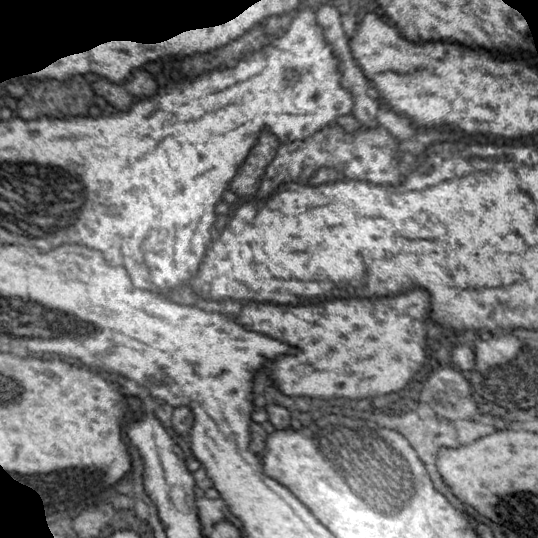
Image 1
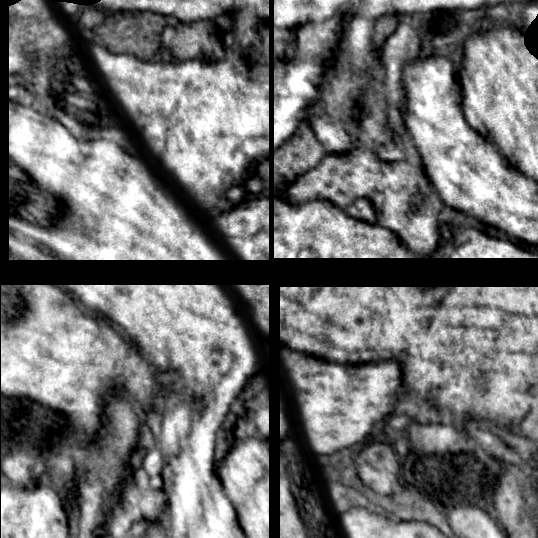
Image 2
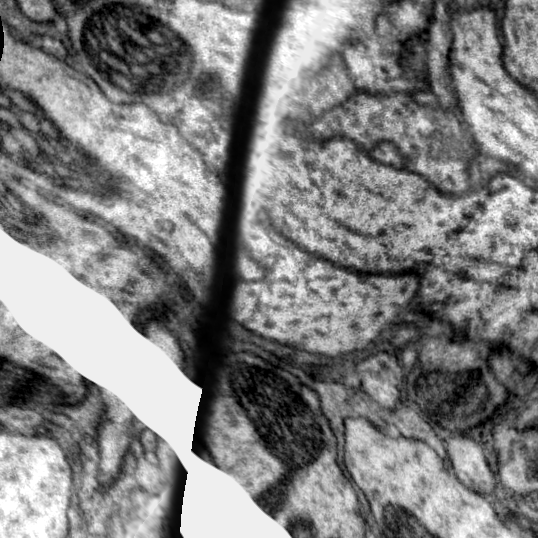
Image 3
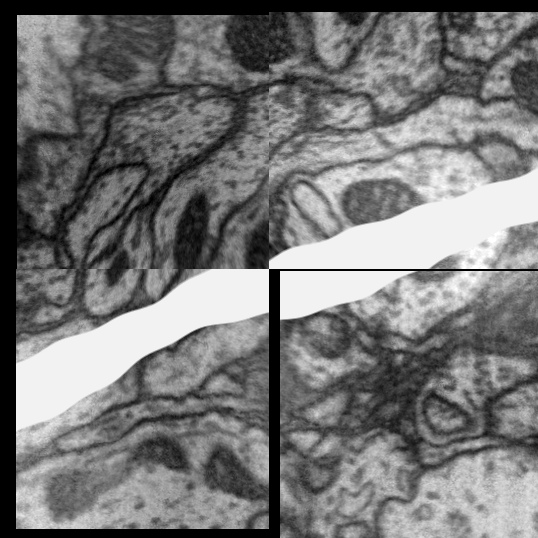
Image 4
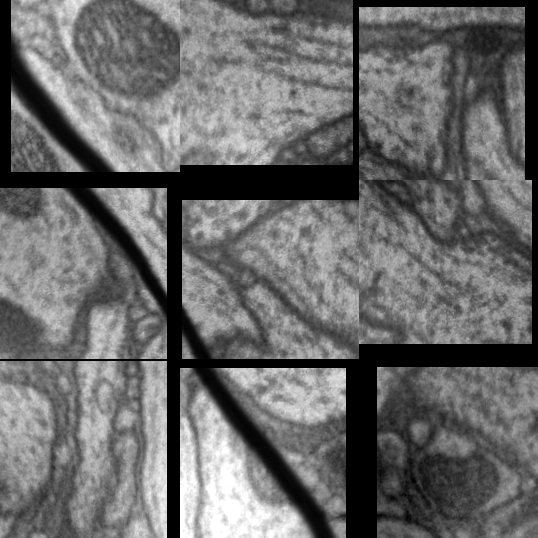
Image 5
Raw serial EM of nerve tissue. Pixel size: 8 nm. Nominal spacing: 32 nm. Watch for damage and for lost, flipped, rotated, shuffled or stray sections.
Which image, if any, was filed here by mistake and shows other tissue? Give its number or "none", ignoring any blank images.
4

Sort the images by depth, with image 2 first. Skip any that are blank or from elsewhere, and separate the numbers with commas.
2, 3, 1, 5

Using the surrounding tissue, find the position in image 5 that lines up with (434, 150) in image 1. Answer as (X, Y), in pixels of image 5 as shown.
(487, 239)

